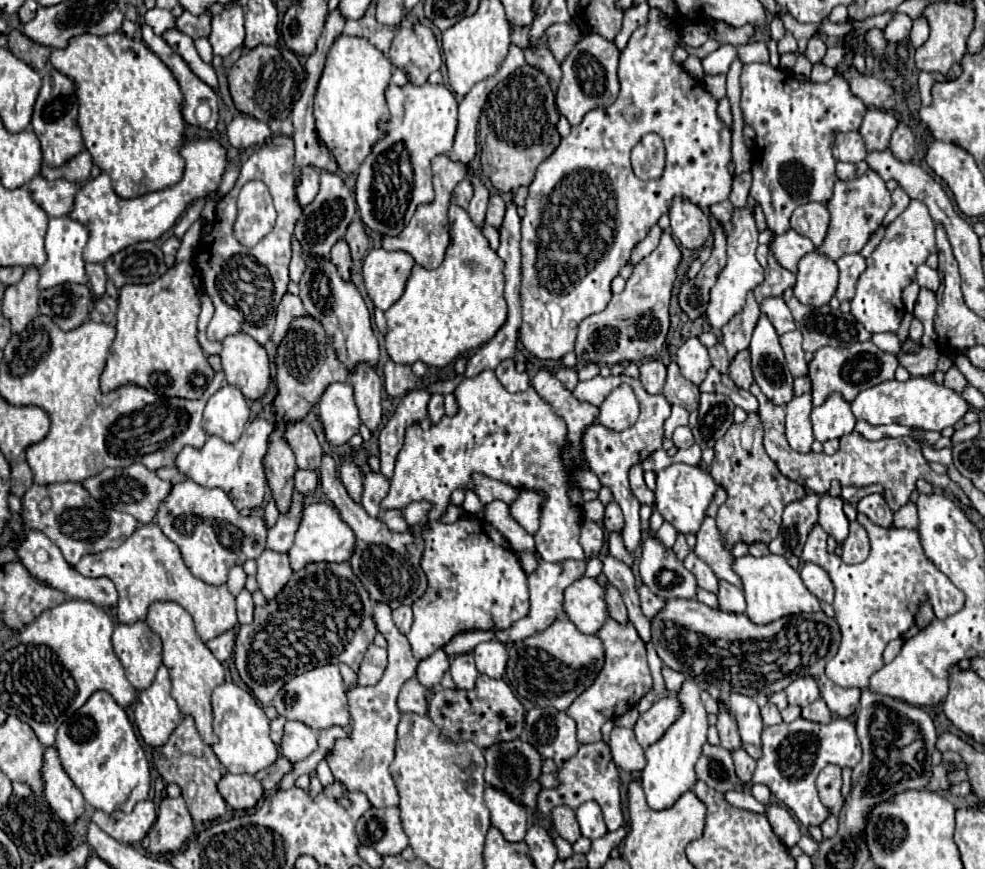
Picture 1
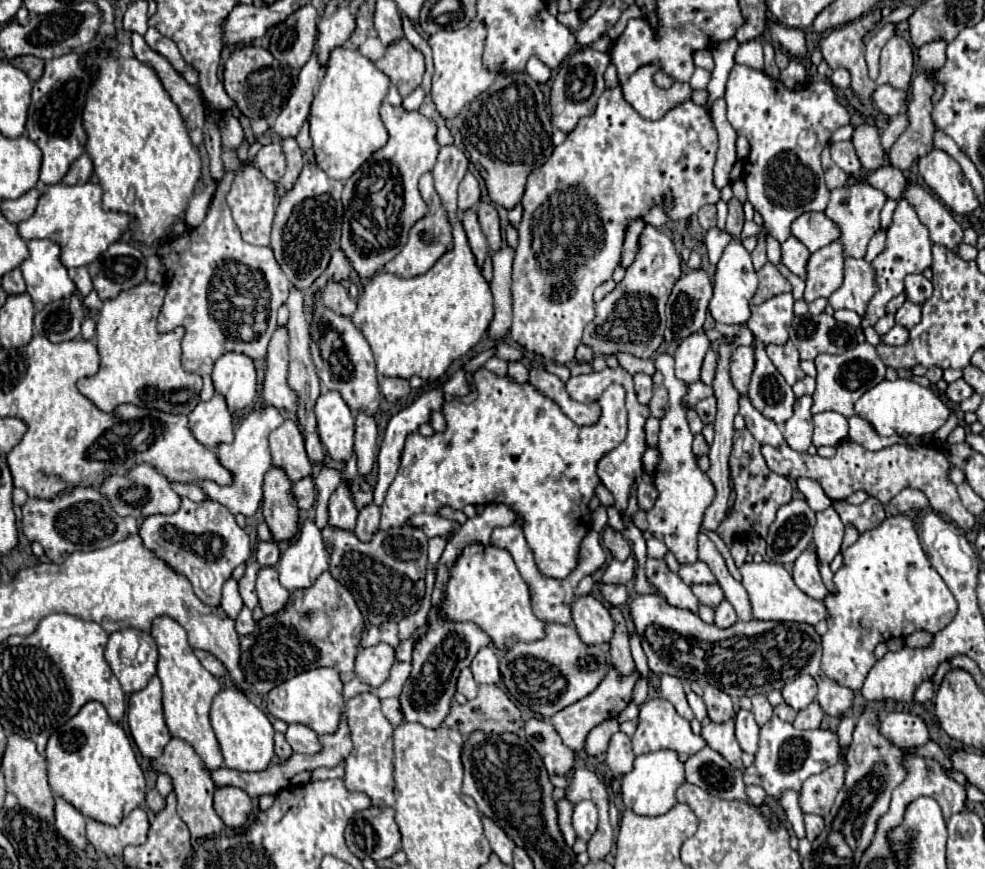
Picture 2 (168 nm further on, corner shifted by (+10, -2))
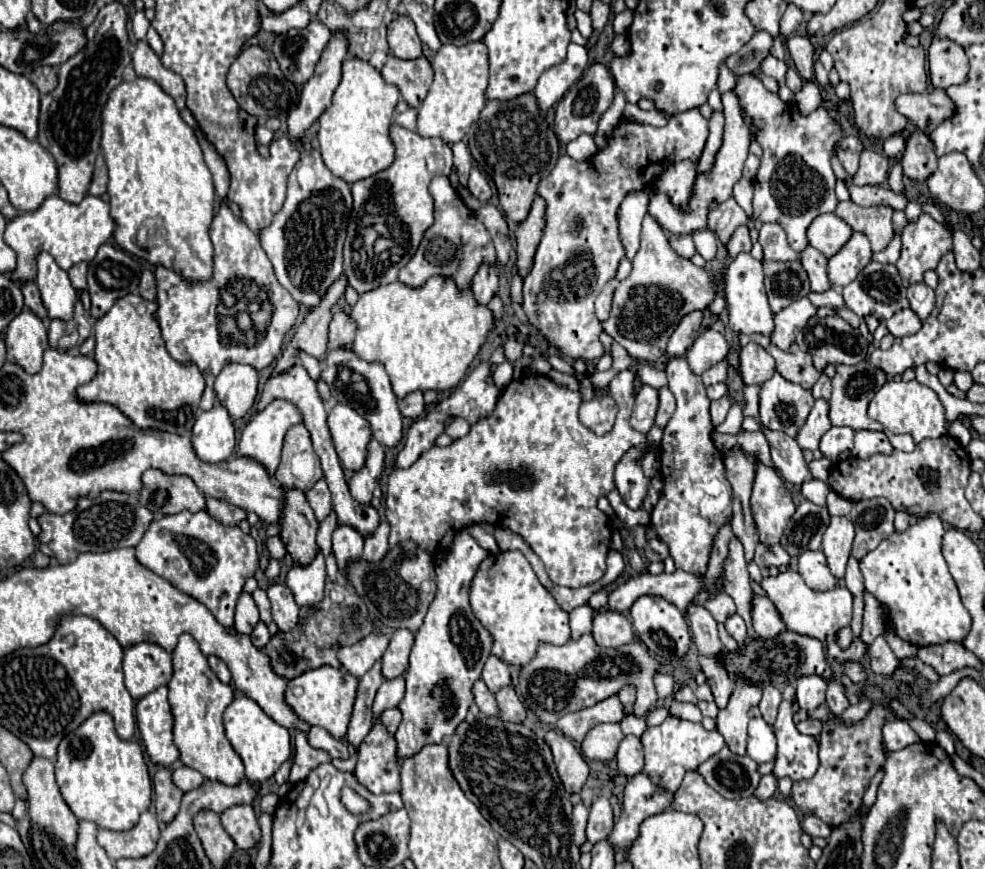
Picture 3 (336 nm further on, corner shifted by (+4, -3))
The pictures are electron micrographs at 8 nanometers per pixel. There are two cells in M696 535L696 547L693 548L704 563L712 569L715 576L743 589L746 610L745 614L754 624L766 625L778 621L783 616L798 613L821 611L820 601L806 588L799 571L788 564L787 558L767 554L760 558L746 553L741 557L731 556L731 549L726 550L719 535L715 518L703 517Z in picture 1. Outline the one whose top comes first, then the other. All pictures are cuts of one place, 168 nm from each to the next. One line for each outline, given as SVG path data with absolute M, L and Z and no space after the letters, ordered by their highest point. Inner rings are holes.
M707 515L703 517L702 524L699 525L695 535L697 541L693 550L696 555L712 569L716 577L741 587L741 581L731 567L733 561L731 549L726 550L724 547L715 518Z
M746 553L741 557L733 557L731 567L742 584L746 602L745 614L754 624L766 625L783 616L821 611L821 602L806 588L799 571L794 570L784 556L770 553L758 558Z

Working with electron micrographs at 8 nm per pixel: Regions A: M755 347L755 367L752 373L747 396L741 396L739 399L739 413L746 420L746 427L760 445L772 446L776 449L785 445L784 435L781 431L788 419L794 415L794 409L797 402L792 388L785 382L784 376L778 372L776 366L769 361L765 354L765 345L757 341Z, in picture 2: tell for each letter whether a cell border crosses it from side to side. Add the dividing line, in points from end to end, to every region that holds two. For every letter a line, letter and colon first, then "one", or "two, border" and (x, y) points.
A: two, border (747, 396), (748, 400), (758, 410), (780, 426)

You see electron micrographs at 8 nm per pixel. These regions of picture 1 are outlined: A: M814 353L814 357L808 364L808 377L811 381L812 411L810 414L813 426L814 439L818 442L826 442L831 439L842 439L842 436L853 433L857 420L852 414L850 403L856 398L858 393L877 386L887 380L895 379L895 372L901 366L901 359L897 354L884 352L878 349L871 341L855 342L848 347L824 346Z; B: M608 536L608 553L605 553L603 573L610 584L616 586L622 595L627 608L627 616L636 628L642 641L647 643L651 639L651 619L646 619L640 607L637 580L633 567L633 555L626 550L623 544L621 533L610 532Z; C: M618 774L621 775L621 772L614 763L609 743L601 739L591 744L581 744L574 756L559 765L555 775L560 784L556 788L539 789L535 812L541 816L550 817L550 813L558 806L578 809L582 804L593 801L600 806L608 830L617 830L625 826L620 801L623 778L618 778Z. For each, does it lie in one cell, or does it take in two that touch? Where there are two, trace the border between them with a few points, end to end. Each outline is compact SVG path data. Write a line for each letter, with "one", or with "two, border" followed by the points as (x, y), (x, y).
A: two, border (849, 403), (837, 391), (834, 391), (823, 402), (813, 407)
B: two, border (608, 551), (620, 559), (631, 567)
C: one

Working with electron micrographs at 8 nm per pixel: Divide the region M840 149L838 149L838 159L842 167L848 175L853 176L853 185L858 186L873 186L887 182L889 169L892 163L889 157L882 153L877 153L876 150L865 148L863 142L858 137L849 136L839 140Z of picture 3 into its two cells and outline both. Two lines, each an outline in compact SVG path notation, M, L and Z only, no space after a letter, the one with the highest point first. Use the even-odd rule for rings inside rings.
M849 136L839 140L838 159L848 175L853 176L858 170L860 154L863 151L863 142L858 137Z
M863 148L860 154L859 166L853 175L853 185L873 186L887 182L892 163L889 157L876 150Z

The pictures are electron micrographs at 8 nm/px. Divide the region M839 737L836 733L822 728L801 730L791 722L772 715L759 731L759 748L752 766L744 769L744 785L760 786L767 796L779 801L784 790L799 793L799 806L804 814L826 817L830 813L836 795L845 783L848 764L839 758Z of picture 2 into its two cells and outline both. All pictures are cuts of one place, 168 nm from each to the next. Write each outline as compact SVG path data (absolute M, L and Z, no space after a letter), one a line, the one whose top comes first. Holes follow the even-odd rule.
M772 715L772 718L760 727L759 748L754 764L744 769L744 785L760 786L767 796L776 801L779 801L784 790L795 790L799 793L807 778L836 764L840 754L838 738L836 733L819 727L814 730L796 729L791 722Z
M839 758L836 764L807 778L799 792L802 813L826 817L834 805L836 795L844 786L847 769L846 759Z

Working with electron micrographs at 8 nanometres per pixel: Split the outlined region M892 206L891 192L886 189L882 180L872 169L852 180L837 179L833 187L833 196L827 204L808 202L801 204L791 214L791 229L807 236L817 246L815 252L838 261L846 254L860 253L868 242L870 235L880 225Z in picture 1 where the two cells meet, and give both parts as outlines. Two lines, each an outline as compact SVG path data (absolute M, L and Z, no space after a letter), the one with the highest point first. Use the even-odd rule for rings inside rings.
M868 169L862 176L852 180L837 179L833 187L833 196L825 205L830 223L824 241L815 252L827 256L832 261L838 261L846 254L860 253L870 235L883 225L884 217L892 206L891 192L886 189L885 180L874 170Z
M808 202L796 207L789 221L791 229L807 236L818 247L828 231L830 216L826 205L821 202Z

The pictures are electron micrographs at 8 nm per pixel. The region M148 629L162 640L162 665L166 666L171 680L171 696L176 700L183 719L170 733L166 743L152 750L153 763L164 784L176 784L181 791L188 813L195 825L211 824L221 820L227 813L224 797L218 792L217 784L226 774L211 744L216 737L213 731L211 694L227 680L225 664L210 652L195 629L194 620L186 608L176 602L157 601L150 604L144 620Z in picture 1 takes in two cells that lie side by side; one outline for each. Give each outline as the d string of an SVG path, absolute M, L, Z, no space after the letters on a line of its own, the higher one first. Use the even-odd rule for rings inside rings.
M157 601L150 604L144 620L148 629L162 640L162 665L166 666L171 680L171 696L176 700L182 715L190 715L195 722L202 741L207 745L214 744L216 737L213 731L211 694L220 684L227 680L225 664L210 652L195 629L194 620L186 608L176 602Z
M183 715L182 721L170 733L167 742L152 750L152 758L152 766L161 775L162 782L179 786L181 798L184 799L195 825L211 824L226 815L228 807L217 788L218 781L227 772L226 768L214 754L211 745L202 741L192 716Z

